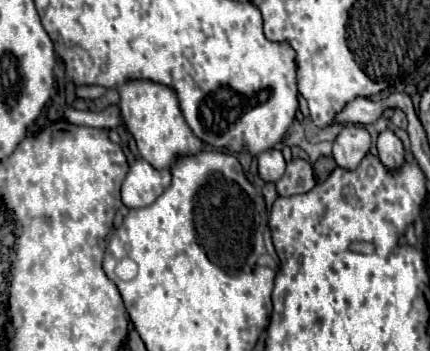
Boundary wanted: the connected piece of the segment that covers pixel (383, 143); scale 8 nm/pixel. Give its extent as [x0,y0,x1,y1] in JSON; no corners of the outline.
[378,129,404,171]

